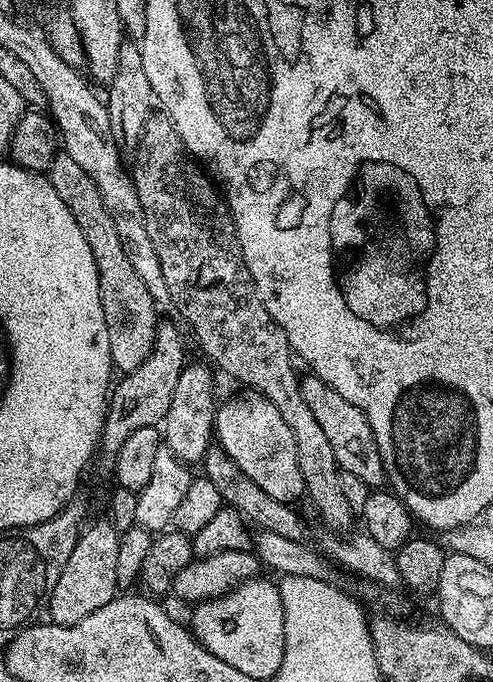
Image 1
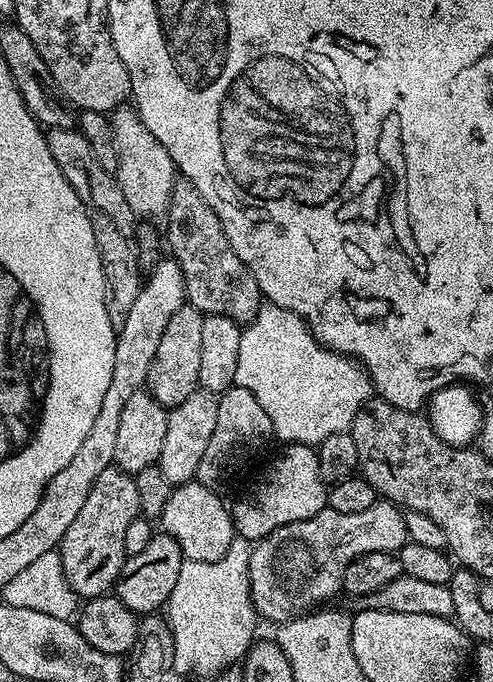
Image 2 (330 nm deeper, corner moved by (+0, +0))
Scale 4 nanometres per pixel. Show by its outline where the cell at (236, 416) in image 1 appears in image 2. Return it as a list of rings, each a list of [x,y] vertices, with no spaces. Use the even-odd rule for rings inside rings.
[[[289,444],[283,449],[281,456],[272,460],[272,465],[256,480],[256,485],[241,498],[235,505],[231,505],[232,527],[235,535],[241,540],[255,542],[266,538],[274,530],[286,526],[290,522],[302,522],[314,518],[328,503],[328,488],[324,483],[322,474],[318,470],[316,448],[310,444]]]

